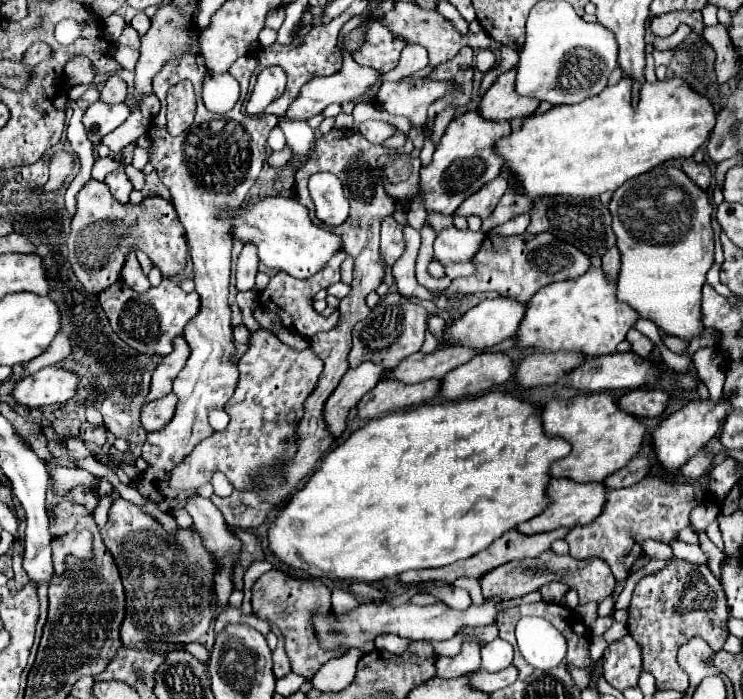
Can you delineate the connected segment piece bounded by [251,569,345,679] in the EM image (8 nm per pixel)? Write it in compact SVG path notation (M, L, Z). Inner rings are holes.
M273 569L255 581L251 591L253 591L251 595L253 613L259 619L265 619L267 623L279 627L285 639L287 657L293 665L293 673L303 675L305 679L311 679L321 665L325 665L331 657L337 657L345 651L345 649L339 649L333 653L323 653L321 645L317 645L313 625L311 625L311 615L331 609L331 591L319 579L301 579L281 569Z

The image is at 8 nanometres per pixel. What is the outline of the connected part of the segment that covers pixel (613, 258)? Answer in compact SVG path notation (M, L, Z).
M611 247L611 249L601 257L601 261L603 261L605 273L607 273L609 277L617 277L617 271L619 271L619 265L621 265L621 253L619 253L619 249L617 249L617 247Z

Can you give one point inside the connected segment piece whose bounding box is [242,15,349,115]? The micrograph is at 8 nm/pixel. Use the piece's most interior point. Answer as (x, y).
(315, 54)

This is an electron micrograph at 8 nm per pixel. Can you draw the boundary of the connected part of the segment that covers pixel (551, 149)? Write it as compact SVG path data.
M623 75L617 85L605 87L597 97L587 97L577 105L553 107L543 115L531 115L523 121L519 131L497 143L497 153L505 157L505 167L521 181L529 199L541 195L571 195L571 197L599 197L605 191L619 189L627 179L643 175L657 165L671 159L689 159L707 141L715 127L715 107L711 101L693 91L681 77L667 77L655 83L643 83L639 89L639 103L631 103L633 81Z

